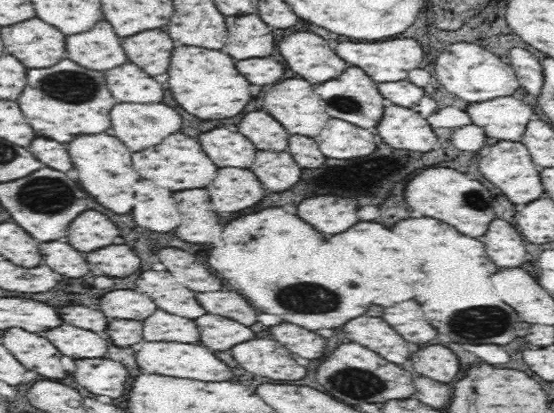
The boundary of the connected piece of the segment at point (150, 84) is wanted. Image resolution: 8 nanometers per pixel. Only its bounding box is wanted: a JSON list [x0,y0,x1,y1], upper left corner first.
[104,63,164,103]

